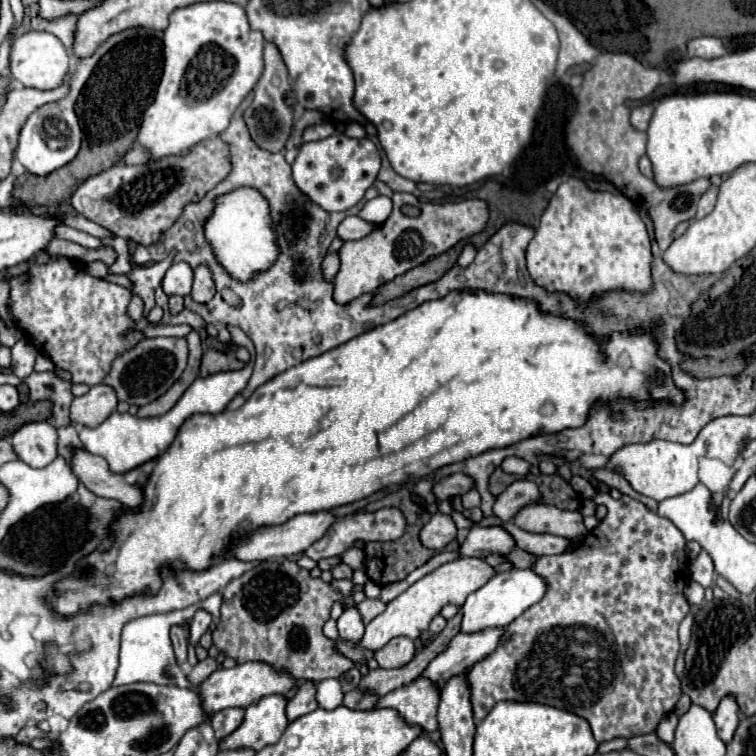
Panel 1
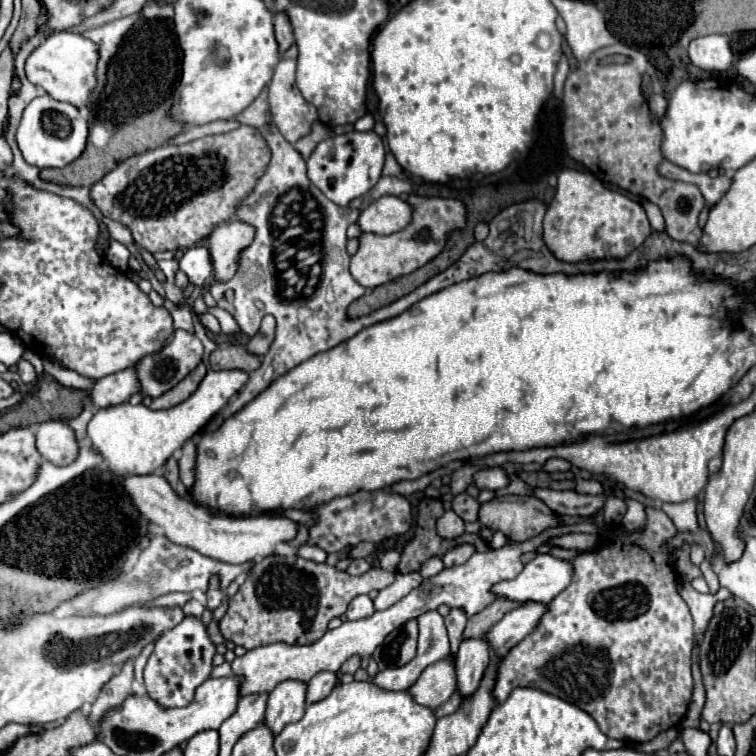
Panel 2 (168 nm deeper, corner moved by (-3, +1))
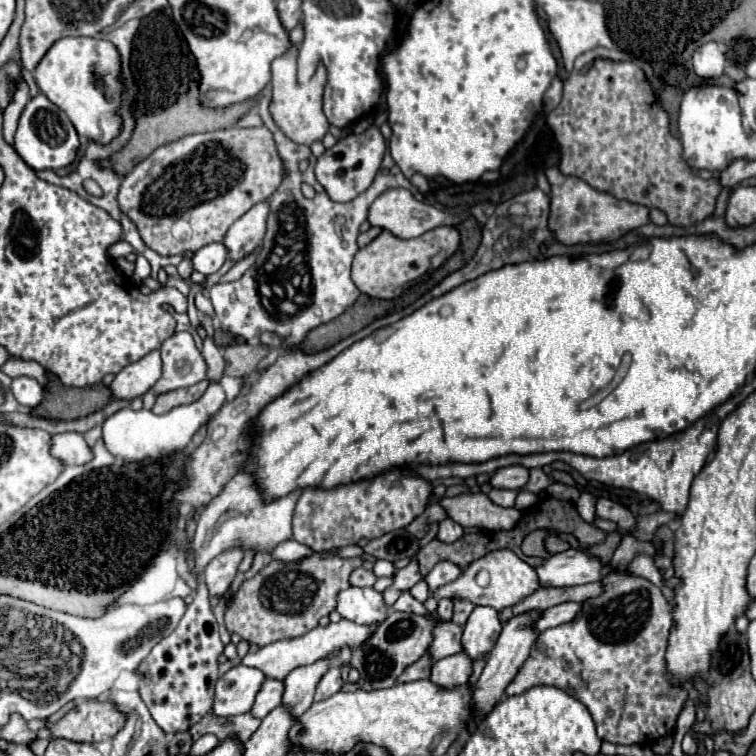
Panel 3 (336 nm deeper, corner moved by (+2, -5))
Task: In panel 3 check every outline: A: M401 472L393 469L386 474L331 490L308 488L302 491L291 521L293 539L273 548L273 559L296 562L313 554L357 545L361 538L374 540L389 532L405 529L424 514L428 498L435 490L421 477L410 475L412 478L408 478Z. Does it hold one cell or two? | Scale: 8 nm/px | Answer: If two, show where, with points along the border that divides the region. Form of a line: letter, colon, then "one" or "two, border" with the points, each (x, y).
A: two, border (292, 539), (308, 545), (316, 553)

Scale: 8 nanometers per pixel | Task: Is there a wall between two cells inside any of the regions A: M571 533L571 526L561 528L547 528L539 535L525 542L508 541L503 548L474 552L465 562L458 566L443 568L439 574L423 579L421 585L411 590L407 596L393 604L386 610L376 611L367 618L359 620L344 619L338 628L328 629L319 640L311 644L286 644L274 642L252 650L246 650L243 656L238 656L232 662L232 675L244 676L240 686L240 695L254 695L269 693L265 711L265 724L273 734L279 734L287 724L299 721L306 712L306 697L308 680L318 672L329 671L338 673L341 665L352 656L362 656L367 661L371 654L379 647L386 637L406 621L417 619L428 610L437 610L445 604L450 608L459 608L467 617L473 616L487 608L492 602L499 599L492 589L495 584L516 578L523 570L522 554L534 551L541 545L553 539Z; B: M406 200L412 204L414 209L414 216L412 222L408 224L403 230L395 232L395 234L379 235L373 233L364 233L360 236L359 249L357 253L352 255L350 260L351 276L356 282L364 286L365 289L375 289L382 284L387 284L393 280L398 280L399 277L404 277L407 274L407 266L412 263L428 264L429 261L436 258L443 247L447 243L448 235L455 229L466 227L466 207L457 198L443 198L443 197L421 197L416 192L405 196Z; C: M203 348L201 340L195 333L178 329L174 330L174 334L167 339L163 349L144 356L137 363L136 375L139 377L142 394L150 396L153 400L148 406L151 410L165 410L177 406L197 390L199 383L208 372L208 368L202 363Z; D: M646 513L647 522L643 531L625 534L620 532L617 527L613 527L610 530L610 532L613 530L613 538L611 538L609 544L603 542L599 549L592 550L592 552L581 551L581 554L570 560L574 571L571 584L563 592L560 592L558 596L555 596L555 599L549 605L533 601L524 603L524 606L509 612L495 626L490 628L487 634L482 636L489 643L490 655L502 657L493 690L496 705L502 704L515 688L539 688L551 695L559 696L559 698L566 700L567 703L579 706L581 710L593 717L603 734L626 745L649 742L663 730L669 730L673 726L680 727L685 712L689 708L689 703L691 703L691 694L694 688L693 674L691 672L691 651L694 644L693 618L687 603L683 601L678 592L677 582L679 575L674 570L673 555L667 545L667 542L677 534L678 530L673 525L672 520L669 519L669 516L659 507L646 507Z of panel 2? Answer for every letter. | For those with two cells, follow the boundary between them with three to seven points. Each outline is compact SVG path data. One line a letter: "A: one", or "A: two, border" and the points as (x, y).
A: two, border (307, 681), (303, 679), (284, 679), (269, 693)
B: one
C: two, border (201, 363), (173, 387), (152, 398)
D: two, border (548, 605), (537, 625), (501, 656)

